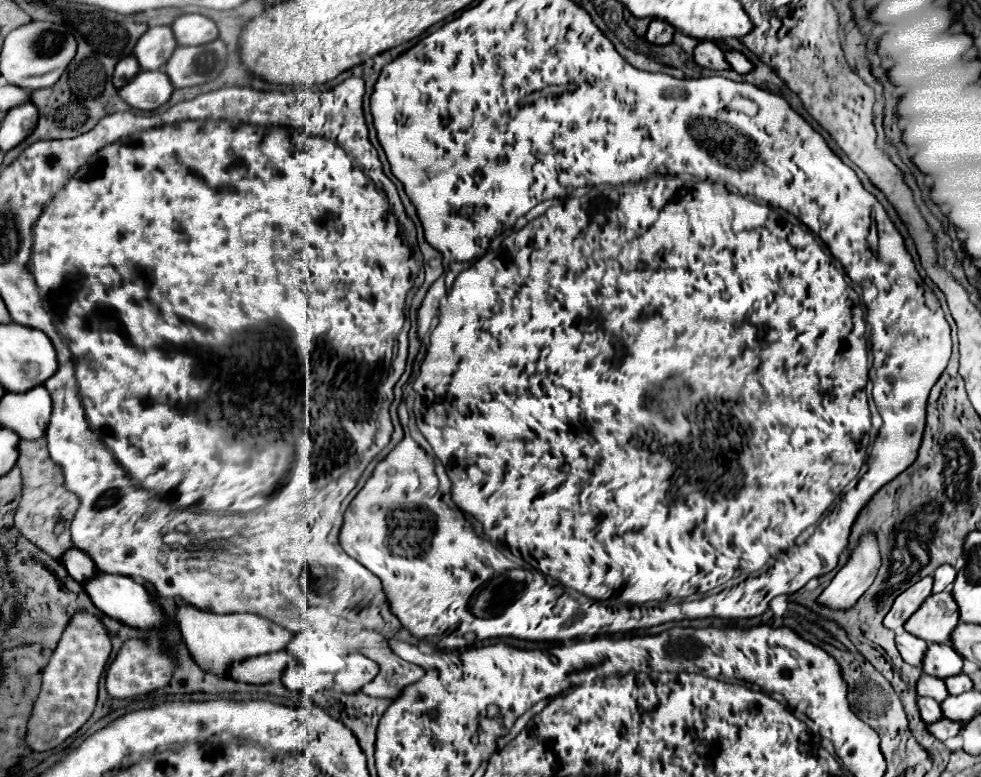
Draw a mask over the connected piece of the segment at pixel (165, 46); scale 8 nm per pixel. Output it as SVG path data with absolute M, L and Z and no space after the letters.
M152 27L148 29L140 41L134 47L134 57L140 63L140 69L154 71L168 61L172 55L172 49L176 49L176 39L170 27Z

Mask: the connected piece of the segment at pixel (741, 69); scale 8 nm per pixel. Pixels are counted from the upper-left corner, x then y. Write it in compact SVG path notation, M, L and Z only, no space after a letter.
M726 51L726 61L730 63L730 67L736 71L736 73L748 73L752 69L752 63L746 59L744 53L740 51Z

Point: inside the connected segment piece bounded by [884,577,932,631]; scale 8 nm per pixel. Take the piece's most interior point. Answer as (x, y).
(906, 603)

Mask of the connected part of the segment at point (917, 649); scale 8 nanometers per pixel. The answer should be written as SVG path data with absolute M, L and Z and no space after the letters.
M902 631L902 633L896 635L896 649L900 651L902 659L904 659L906 663L910 663L910 665L920 667L920 661L922 661L922 657L924 657L924 653L926 653L926 647L928 647L928 645L926 645L922 639L912 637L912 635L906 633L906 631Z

